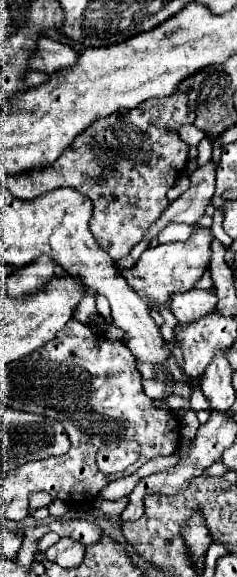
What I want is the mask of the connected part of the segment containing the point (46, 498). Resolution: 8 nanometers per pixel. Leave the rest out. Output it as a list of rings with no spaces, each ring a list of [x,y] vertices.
[[[43,491],[33,493],[33,495],[29,497],[29,507],[31,507],[31,513],[33,513],[35,509],[39,509],[39,507],[47,507],[51,501],[53,501],[53,497],[51,497],[51,495],[45,495]]]

